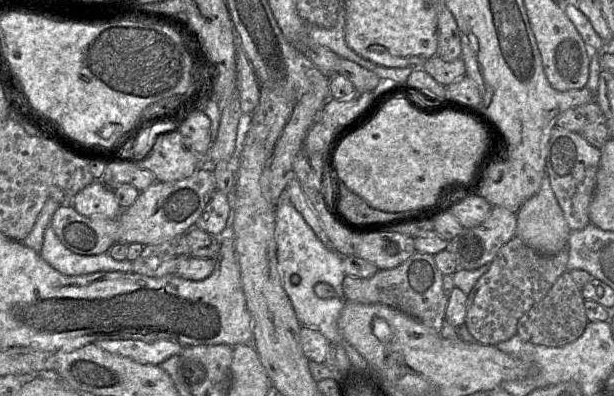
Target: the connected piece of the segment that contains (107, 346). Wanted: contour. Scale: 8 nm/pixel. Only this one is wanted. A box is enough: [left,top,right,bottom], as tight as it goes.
[94,339,185,365]

